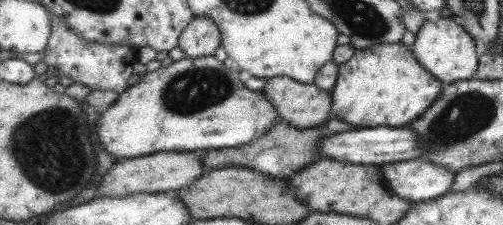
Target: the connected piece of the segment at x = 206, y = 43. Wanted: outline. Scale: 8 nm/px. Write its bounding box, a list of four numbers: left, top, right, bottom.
[177,16,220,59]

